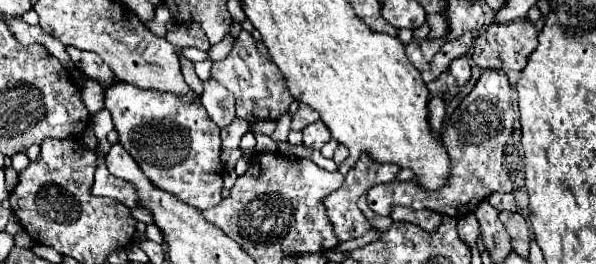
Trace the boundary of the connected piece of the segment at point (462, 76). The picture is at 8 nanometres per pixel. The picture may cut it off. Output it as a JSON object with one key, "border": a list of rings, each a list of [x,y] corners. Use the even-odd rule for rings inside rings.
{"border":[[[457,57],[451,61],[449,71],[453,73],[453,77],[457,79],[459,85],[465,85],[471,77],[471,67],[469,67],[469,59],[467,57]]]}

